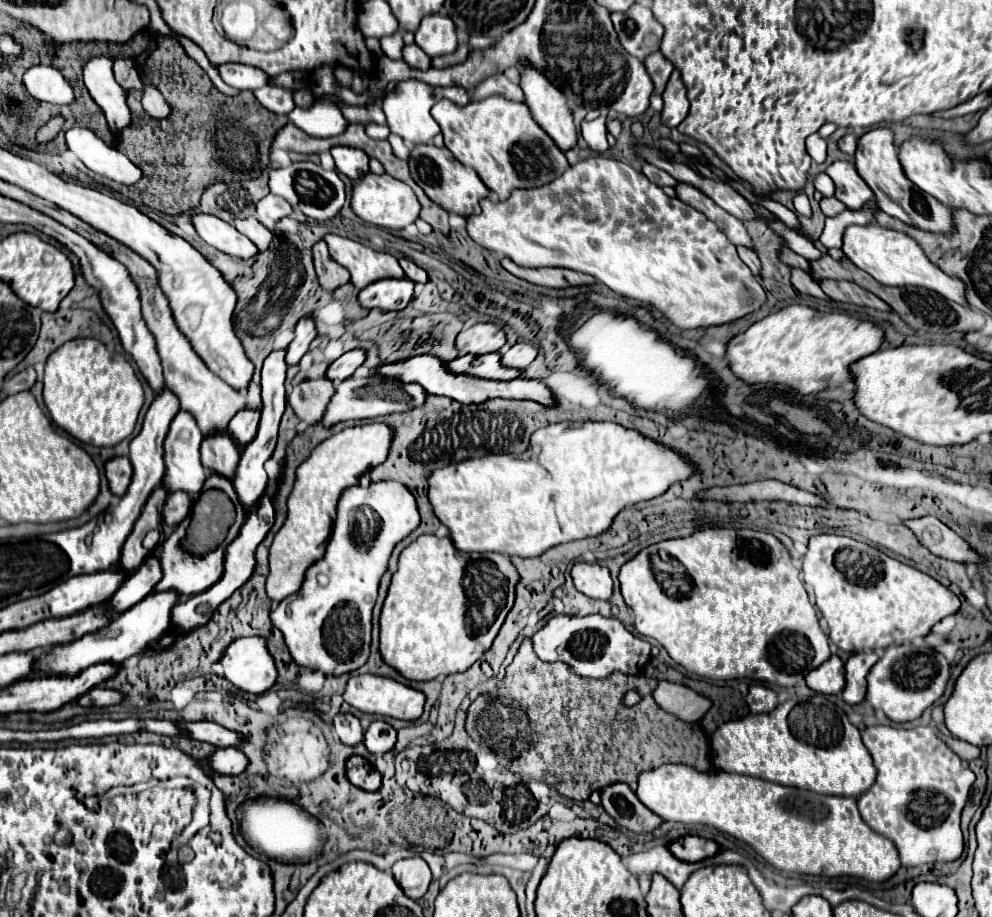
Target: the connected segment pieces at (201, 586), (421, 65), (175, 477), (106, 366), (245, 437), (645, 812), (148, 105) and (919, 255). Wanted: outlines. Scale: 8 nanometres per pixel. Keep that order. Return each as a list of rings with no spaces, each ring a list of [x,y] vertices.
[[[182,521],[176,531],[166,537],[166,541],[162,543],[162,553],[160,553],[160,565],[162,565],[162,579],[160,583],[154,587],[154,593],[162,593],[162,591],[176,591],[180,597],[184,595],[192,595],[192,593],[202,593],[204,589],[210,589],[210,585],[214,585],[218,581],[218,577],[222,577],[222,565],[224,565],[224,553],[226,547],[230,543],[232,537],[228,537],[216,551],[204,555],[204,557],[186,557],[186,553],[182,553],[182,549],[178,549],[178,541],[184,537],[186,533],[186,525],[188,521]]]
[[[410,45],[410,47],[404,47],[404,51],[402,51],[402,61],[408,63],[410,67],[414,67],[414,69],[426,71],[426,69],[430,67],[430,61],[432,61],[432,59],[426,57],[424,51],[422,51],[418,45]]]
[[[178,411],[176,417],[170,423],[168,435],[164,439],[164,479],[162,479],[162,489],[166,489],[168,493],[176,493],[176,491],[184,491],[190,497],[200,493],[204,481],[206,481],[206,471],[200,465],[200,443],[202,443],[202,433],[194,421],[194,417],[190,417],[188,411]]]
[[[72,339],[48,355],[44,373],[44,403],[52,421],[82,443],[114,447],[126,439],[144,403],[142,383],[124,355],[108,351],[98,339]]]
[[[242,411],[230,421],[228,433],[240,449],[246,447],[250,441],[254,441],[254,435],[258,431],[258,421],[260,421],[258,411]]]
[[[614,783],[602,789],[600,793],[604,811],[624,829],[630,829],[634,833],[644,833],[656,829],[662,819],[652,813],[648,807],[644,807],[636,793],[626,783]]]
[[[144,87],[144,97],[142,97],[142,107],[146,109],[148,115],[152,115],[154,119],[164,119],[170,113],[168,103],[164,101],[164,97],[160,95],[160,91],[156,87]]]
[[[876,223],[866,225],[866,227],[850,225],[850,227],[846,227],[846,233],[844,233],[842,251],[846,253],[846,257],[856,267],[860,267],[862,271],[870,273],[882,285],[892,285],[892,287],[902,287],[902,285],[924,287],[924,289],[930,289],[930,291],[942,295],[948,301],[954,301],[954,303],[964,305],[964,307],[968,305],[966,303],[966,285],[958,277],[952,277],[952,275],[944,273],[942,269],[938,269],[924,255],[920,245],[914,239],[910,239],[906,233],[884,229],[884,227],[876,225]]]

